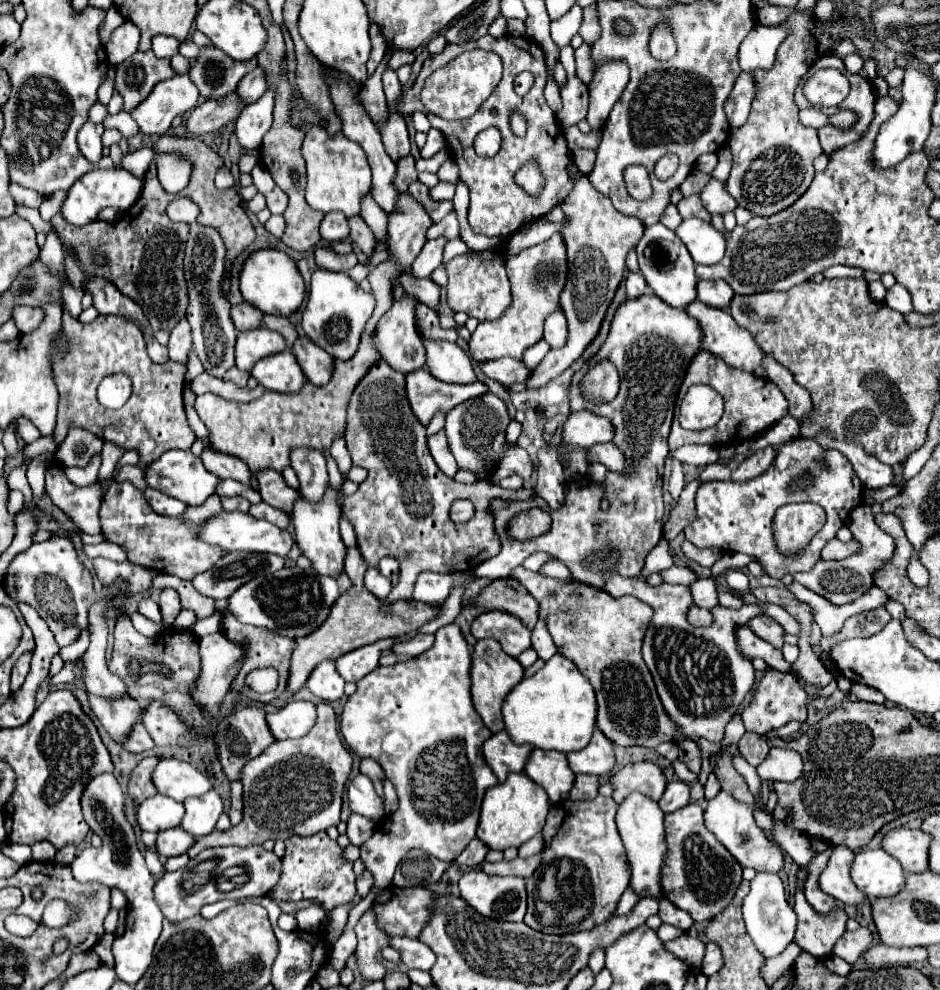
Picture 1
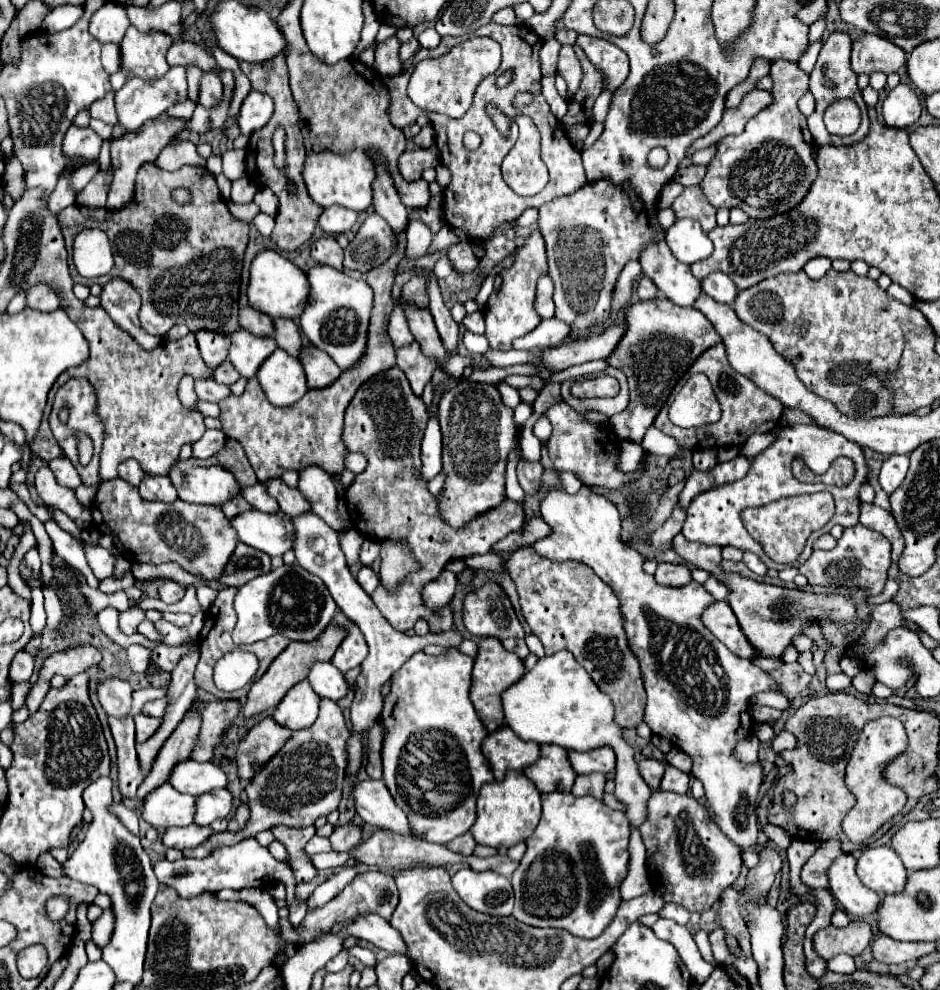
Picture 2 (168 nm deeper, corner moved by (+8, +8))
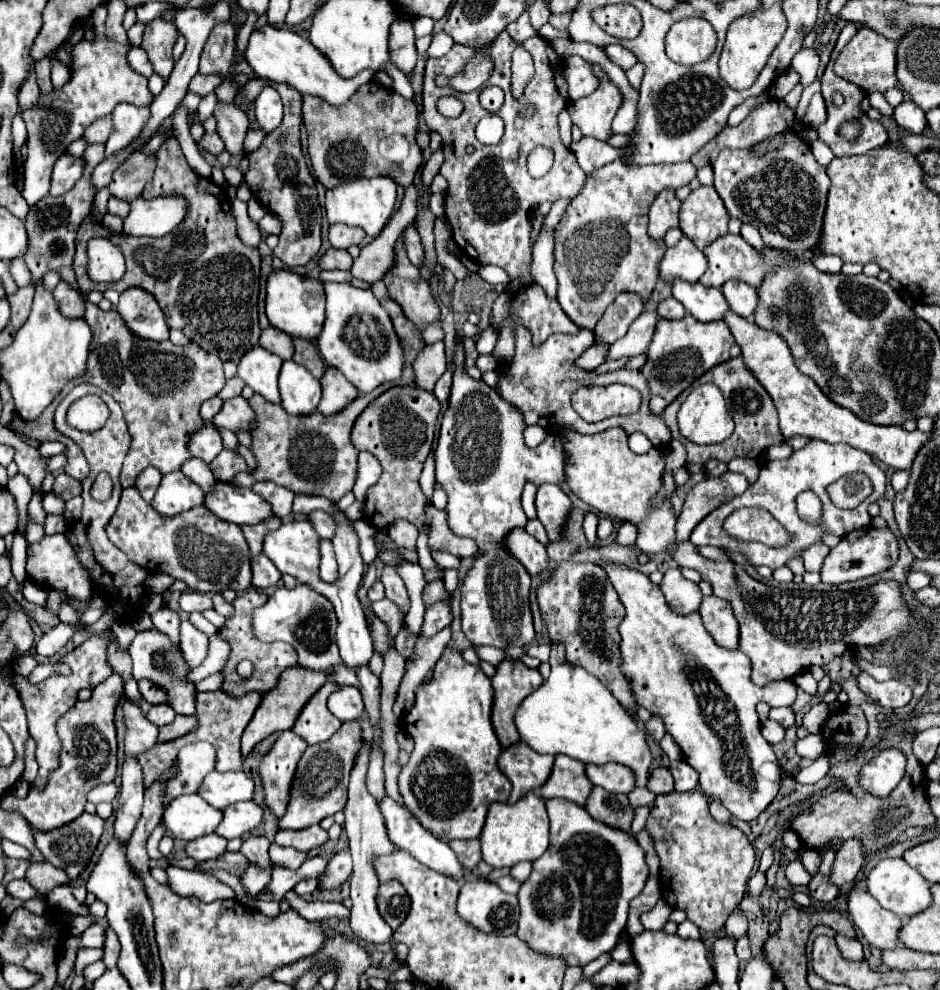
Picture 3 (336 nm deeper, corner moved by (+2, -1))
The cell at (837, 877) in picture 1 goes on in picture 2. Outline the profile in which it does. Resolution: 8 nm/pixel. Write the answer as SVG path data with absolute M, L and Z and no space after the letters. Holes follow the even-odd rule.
M840 854L828 868L830 892L846 912L858 918L866 918L870 914L876 914L882 898L858 880L854 868L856 858L852 854Z

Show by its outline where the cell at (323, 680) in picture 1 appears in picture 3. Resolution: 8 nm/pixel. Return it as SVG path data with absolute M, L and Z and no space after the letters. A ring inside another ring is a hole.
M340 687L328 699L328 709L342 721L356 721L364 711L364 703L360 691L356 687Z

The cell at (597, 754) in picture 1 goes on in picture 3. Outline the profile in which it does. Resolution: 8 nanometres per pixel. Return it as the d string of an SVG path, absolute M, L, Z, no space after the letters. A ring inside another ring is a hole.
M606 763L606 765L586 765L586 775L588 779L614 793L630 793L636 789L636 779L634 773L620 765L620 763Z

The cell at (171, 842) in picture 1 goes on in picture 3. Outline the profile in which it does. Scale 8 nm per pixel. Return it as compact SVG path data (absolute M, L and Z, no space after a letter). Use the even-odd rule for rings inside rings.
M216 833L204 835L202 839L190 841L186 847L186 855L196 859L196 861L208 861L208 859L218 859L222 853L226 853L226 839L222 839Z

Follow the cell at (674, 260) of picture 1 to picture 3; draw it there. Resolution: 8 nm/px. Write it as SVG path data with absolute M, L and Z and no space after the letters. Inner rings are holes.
M676 279L672 283L672 293L686 307L686 311L702 323L722 321L730 311L726 297L718 287L702 287L698 283Z

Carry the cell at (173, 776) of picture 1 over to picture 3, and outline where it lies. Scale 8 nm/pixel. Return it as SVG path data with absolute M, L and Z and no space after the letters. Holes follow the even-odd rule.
M212 771L210 775L206 775L200 787L200 797L208 801L212 807L224 809L240 801L250 801L254 797L254 781L242 771L238 773Z

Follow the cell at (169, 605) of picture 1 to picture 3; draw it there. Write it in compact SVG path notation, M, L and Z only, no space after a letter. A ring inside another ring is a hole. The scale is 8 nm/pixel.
M184 591L180 597L180 609L186 613L192 611L206 611L212 609L212 599L206 593L198 593L198 591Z

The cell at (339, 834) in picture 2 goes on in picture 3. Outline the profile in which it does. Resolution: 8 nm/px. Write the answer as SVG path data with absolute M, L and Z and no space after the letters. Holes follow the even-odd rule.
M344 849L334 857L330 857L324 875L318 879L318 889L328 891L340 887L350 877L350 873L352 873L352 859L350 859L350 851Z

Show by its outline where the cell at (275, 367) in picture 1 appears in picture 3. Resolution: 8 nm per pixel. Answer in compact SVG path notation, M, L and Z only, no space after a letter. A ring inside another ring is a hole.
M284 361L280 371L280 395L282 407L290 415L310 415L322 399L322 389L320 381L314 379L306 367Z

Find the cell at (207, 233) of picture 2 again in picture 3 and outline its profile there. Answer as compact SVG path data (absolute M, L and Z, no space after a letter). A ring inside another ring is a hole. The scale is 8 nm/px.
M174 137L166 139L162 147L156 151L156 171L152 179L144 187L144 199L156 197L156 195L170 195L170 193L182 193L190 201L190 213L186 221L174 229L172 233L154 239L154 237L130 237L124 233L110 235L102 225L94 225L90 219L86 219L76 237L76 257L74 257L74 273L76 281L82 293L90 293L94 289L110 289L106 283L94 283L88 277L88 255L86 255L86 243L92 237L106 237L114 241L114 245L122 251L126 257L126 273L120 281L114 283L114 289L118 293L130 289L130 287L140 287L146 289L150 295L156 297L160 303L160 309L168 321L170 329L180 329L184 331L194 343L204 347L204 351L210 351L218 355L222 361L234 361L242 359L250 347L258 345L260 339L260 325L258 325L258 293L260 293L260 253L254 247L244 245L238 235L236 235L236 221L230 213L230 197L228 193L218 187L214 181L200 177L192 167L188 165L178 141Z

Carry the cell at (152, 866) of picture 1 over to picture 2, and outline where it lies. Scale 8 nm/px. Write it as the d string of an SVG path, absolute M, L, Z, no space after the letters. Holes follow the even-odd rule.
M117 802L111 804L110 811L118 816L127 829L139 836L139 818L135 811L128 809L123 803Z

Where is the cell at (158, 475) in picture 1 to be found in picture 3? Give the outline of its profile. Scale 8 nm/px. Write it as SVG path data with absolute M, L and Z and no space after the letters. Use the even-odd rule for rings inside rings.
M222 481L216 483L204 505L220 519L236 525L258 525L274 515L270 503L266 503L252 489L238 489Z

